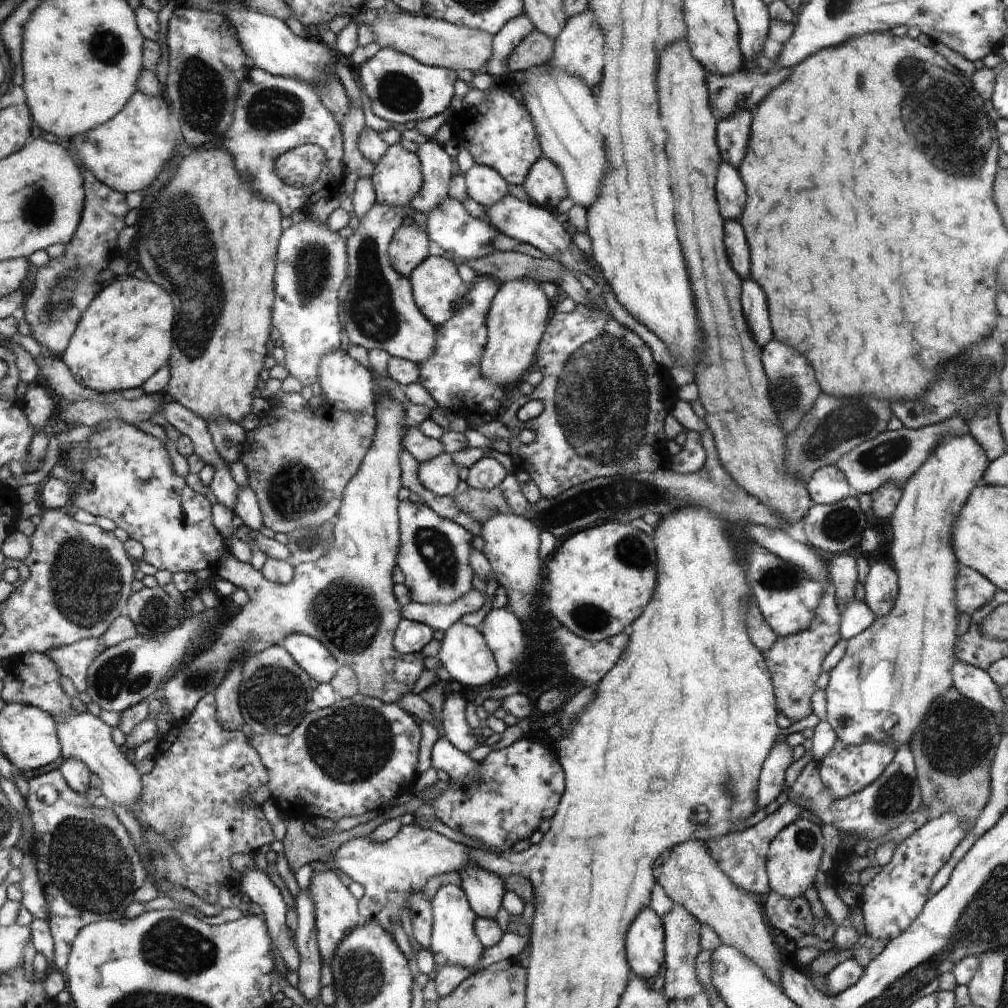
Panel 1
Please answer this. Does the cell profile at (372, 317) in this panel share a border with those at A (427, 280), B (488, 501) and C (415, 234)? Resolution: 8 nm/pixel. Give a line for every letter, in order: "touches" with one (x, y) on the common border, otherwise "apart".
A: touches (417, 305)
B: apart
C: touches (391, 261)

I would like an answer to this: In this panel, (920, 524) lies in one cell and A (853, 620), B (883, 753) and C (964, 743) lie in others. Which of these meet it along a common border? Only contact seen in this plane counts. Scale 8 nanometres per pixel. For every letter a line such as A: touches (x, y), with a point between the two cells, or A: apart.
A: touches (863, 629)
B: touches (866, 741)
C: touches (927, 714)

